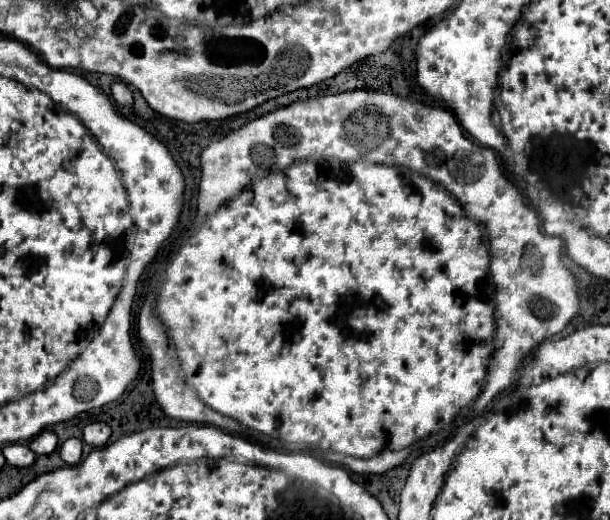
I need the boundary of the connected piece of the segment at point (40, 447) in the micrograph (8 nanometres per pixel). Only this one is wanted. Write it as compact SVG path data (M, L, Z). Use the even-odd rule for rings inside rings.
M44 430L44 432L40 432L28 446L30 446L30 450L34 450L36 454L52 454L52 452L56 450L56 446L58 446L58 438L56 438L54 432Z

